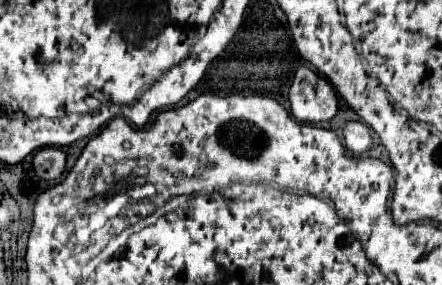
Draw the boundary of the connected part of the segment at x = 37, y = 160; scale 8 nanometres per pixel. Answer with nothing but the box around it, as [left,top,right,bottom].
[33,147,65,181]

